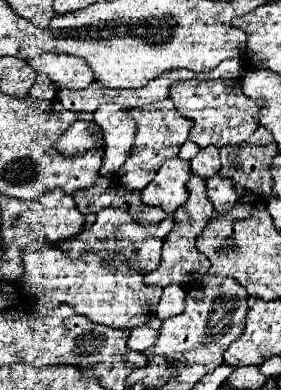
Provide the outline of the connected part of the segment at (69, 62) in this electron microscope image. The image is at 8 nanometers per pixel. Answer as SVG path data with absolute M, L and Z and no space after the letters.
M44 53L30 61L30 65L38 71L48 75L54 83L68 89L82 89L94 81L94 73L84 59L76 55L62 55L62 53Z

